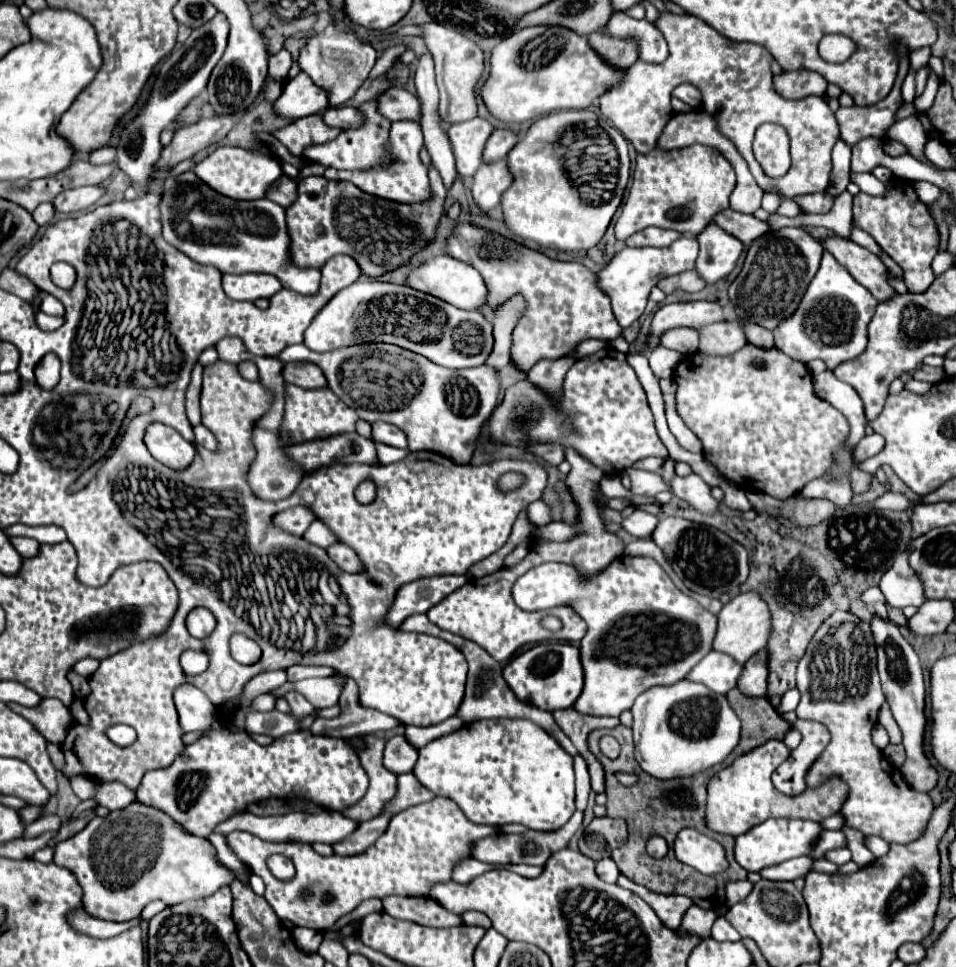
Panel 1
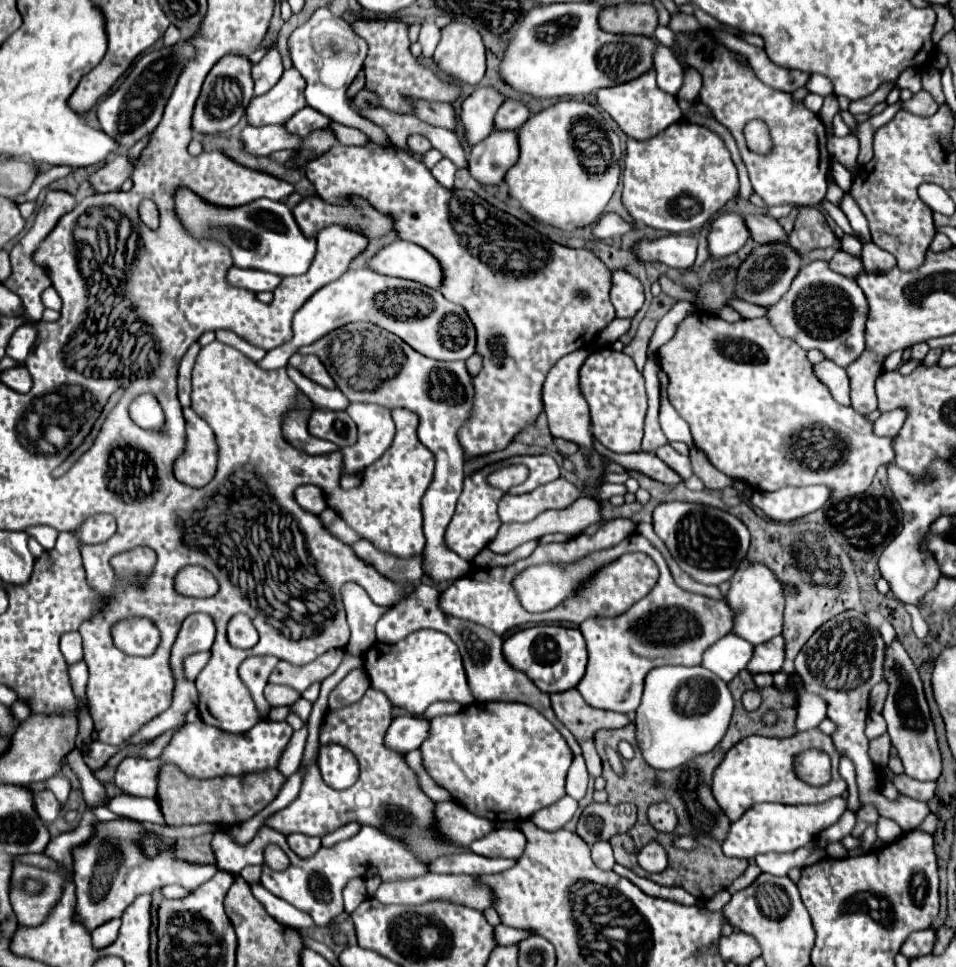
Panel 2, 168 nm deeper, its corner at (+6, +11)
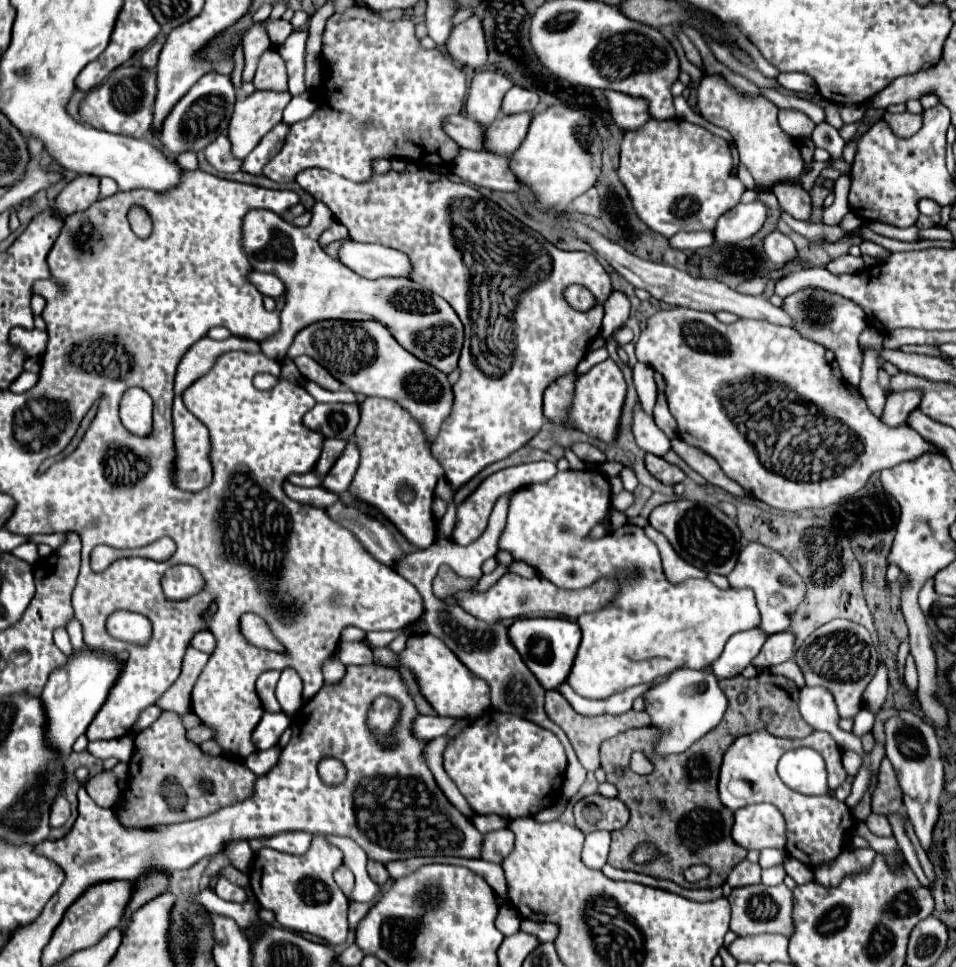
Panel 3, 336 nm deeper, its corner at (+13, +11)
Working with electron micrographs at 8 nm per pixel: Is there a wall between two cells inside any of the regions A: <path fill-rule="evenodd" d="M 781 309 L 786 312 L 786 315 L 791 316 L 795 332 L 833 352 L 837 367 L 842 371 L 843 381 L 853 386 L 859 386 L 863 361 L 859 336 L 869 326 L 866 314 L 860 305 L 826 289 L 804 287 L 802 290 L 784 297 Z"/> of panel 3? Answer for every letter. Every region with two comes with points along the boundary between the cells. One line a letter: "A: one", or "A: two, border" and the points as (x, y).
A: one

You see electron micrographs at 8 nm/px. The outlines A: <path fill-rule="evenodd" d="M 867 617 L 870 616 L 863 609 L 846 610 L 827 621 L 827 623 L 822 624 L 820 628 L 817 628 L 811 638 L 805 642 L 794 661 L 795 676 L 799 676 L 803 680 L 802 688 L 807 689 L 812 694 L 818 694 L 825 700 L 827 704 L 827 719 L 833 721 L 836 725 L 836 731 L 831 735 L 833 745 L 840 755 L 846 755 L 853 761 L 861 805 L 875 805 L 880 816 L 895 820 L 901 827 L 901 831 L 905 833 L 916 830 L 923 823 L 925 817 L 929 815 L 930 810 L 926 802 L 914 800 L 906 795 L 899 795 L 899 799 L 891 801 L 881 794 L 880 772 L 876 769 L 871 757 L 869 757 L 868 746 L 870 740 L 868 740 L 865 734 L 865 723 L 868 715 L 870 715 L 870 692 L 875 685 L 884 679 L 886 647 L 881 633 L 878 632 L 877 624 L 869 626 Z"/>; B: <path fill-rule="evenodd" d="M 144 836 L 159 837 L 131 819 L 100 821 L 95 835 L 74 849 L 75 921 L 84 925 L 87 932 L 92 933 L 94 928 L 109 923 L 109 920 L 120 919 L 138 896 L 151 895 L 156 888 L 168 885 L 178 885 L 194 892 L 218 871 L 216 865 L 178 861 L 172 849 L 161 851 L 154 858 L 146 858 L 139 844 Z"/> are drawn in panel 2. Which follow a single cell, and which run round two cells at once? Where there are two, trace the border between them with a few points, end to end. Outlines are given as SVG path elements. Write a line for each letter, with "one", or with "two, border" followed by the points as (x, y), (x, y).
A: one
B: one

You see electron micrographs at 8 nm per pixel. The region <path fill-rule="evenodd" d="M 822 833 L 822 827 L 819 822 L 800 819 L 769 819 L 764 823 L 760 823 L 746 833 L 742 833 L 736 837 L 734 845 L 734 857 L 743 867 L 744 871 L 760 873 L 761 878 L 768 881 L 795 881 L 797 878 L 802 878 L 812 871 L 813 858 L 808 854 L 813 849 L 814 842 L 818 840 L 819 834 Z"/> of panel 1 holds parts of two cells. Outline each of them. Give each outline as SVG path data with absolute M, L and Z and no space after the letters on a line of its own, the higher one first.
M769 819L736 837L734 857L744 871L760 873L763 869L799 856L808 856L822 833L819 822L800 819Z
M799 856L794 859L778 863L772 867L763 869L760 872L761 878L768 881L795 881L812 871L814 860L809 856Z

